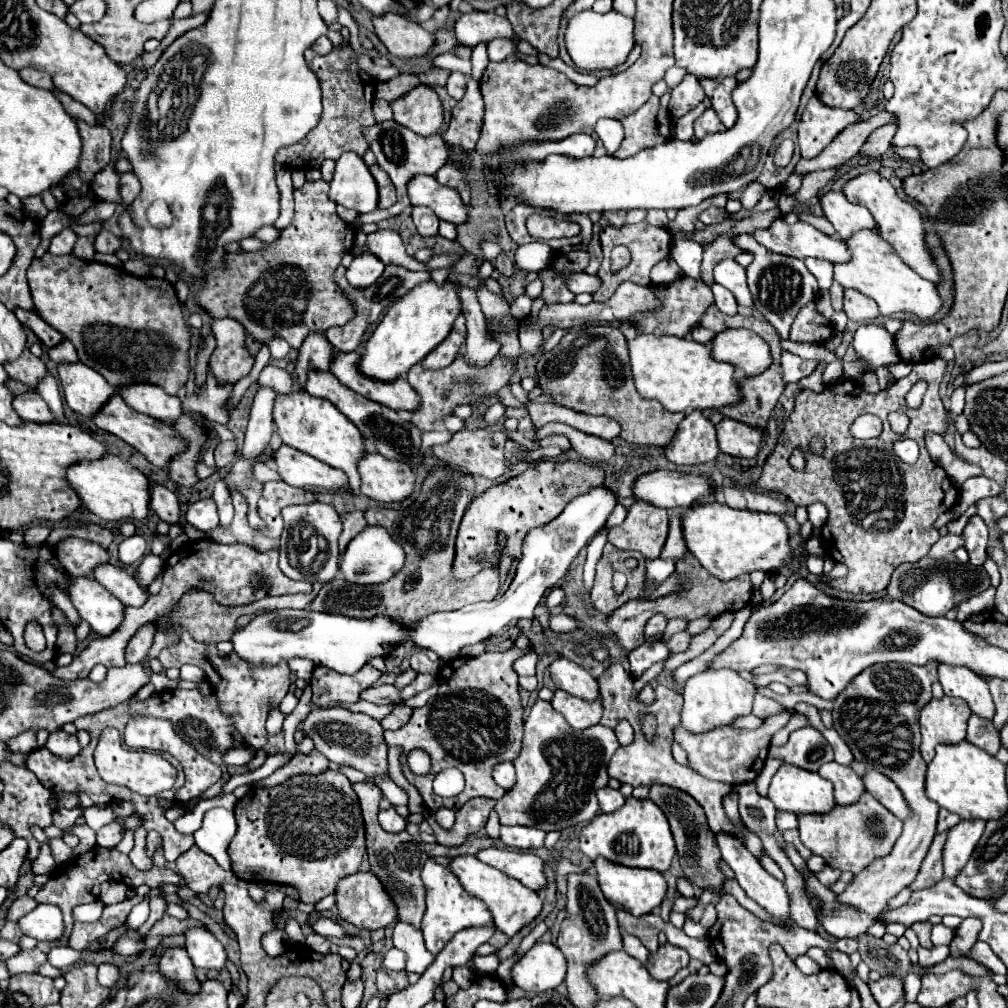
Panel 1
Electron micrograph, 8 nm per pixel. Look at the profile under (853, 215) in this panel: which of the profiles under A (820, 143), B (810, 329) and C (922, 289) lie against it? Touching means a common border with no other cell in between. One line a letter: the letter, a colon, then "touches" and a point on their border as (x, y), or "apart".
A: apart
B: apart
C: touches (858, 231)

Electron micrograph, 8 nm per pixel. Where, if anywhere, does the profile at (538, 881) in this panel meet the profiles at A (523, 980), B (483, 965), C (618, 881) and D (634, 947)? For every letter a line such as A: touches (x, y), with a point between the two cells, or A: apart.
A: apart
B: apart
C: apart
D: apart

